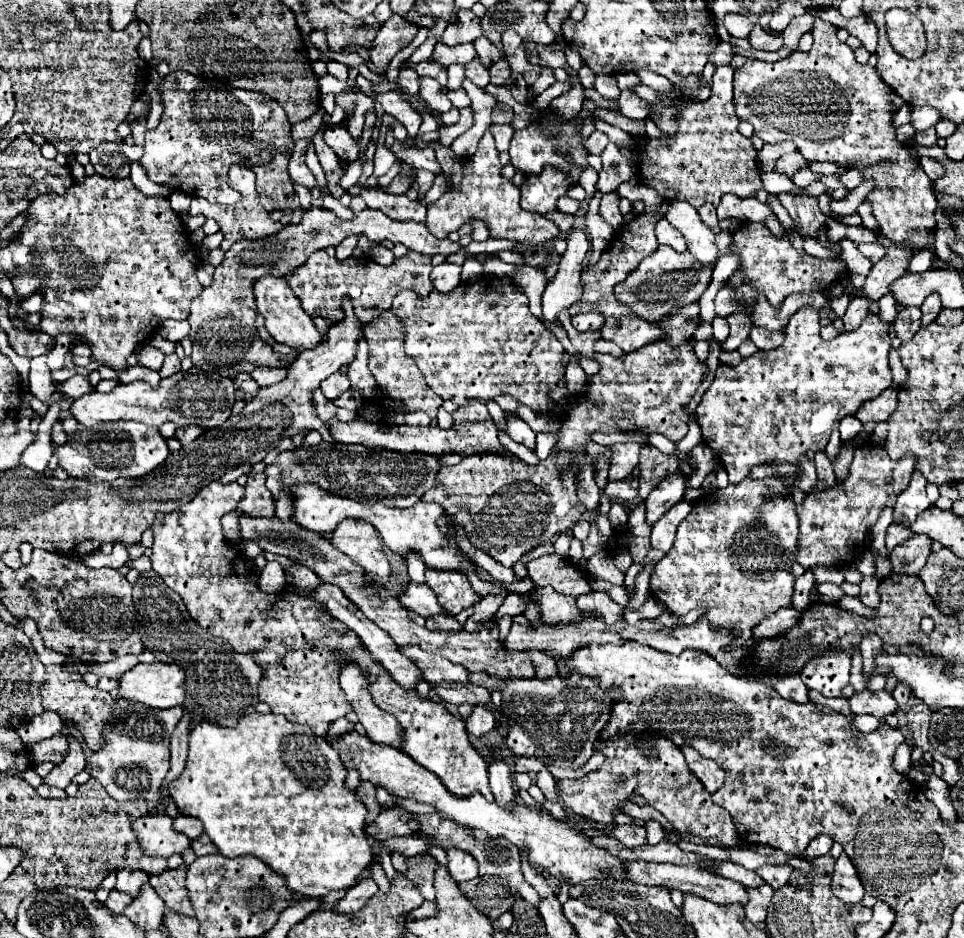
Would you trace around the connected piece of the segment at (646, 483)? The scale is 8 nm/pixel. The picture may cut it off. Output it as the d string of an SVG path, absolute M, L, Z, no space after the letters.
M642 445L640 449L640 497L646 499L648 493L668 475L678 471L678 457L664 455L652 445Z

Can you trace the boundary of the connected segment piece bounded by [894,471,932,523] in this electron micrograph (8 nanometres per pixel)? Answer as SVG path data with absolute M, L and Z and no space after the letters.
M914 473L910 485L898 495L896 507L894 507L894 521L914 521L918 517L918 513L922 513L924 509L932 507L930 499L926 497L926 479L922 477L922 473Z

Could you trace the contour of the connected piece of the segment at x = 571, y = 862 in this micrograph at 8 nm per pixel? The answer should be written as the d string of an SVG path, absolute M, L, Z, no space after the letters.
M348 731L338 739L328 739L328 743L338 751L344 767L356 769L362 781L372 781L374 785L384 787L390 795L426 803L442 815L454 819L458 825L482 829L490 837L506 837L520 849L526 847L528 859L534 867L546 869L556 879L568 879L570 885L596 877L608 877L612 869L624 869L620 859L610 855L606 849L594 847L582 831L568 827L564 821L554 819L546 811L536 811L526 805L514 805L514 809L504 809L496 801L488 803L480 793L474 793L472 797L454 797L452 793L448 793L448 789L442 785L442 781L438 781L434 773L418 765L414 759L406 757L406 753L390 745L378 745L356 731Z

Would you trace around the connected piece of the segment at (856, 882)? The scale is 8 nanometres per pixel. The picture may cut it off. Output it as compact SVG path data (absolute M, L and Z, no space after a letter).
M846 853L836 859L832 873L832 891L838 899L846 903L858 903L864 897L864 885Z

